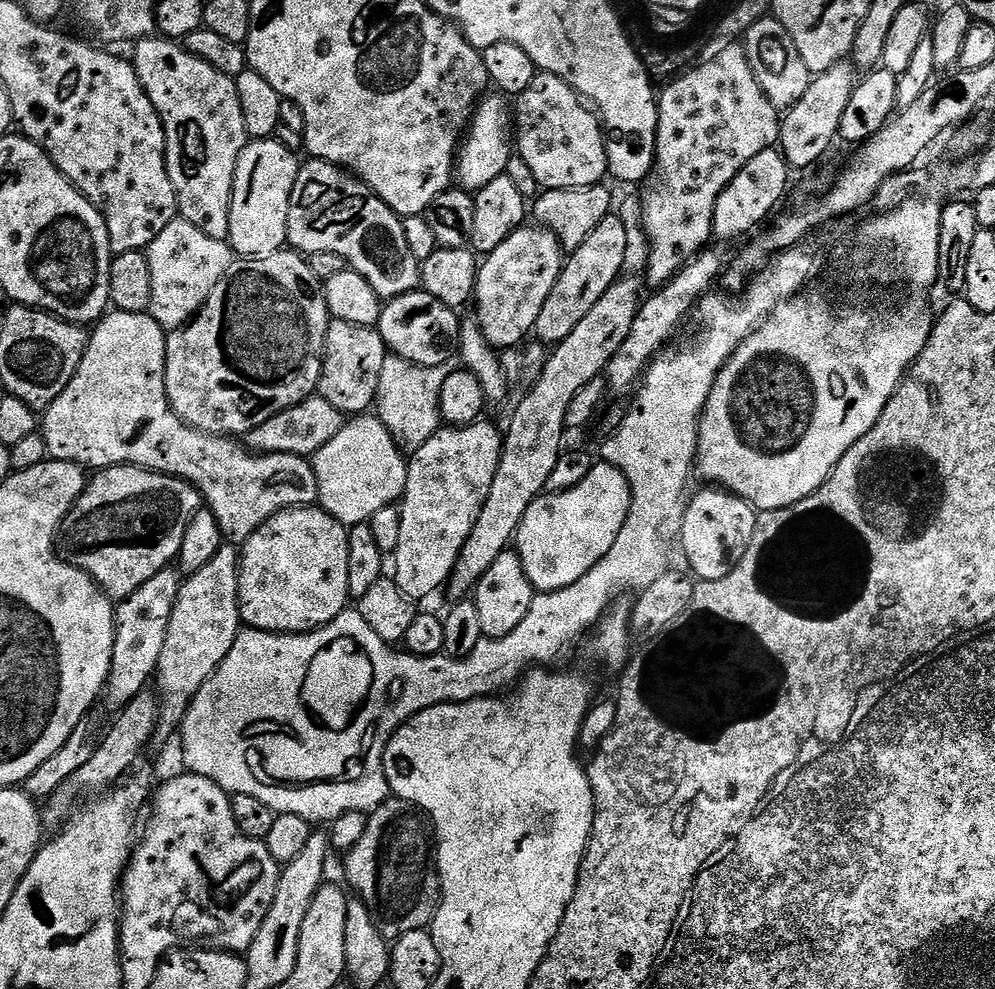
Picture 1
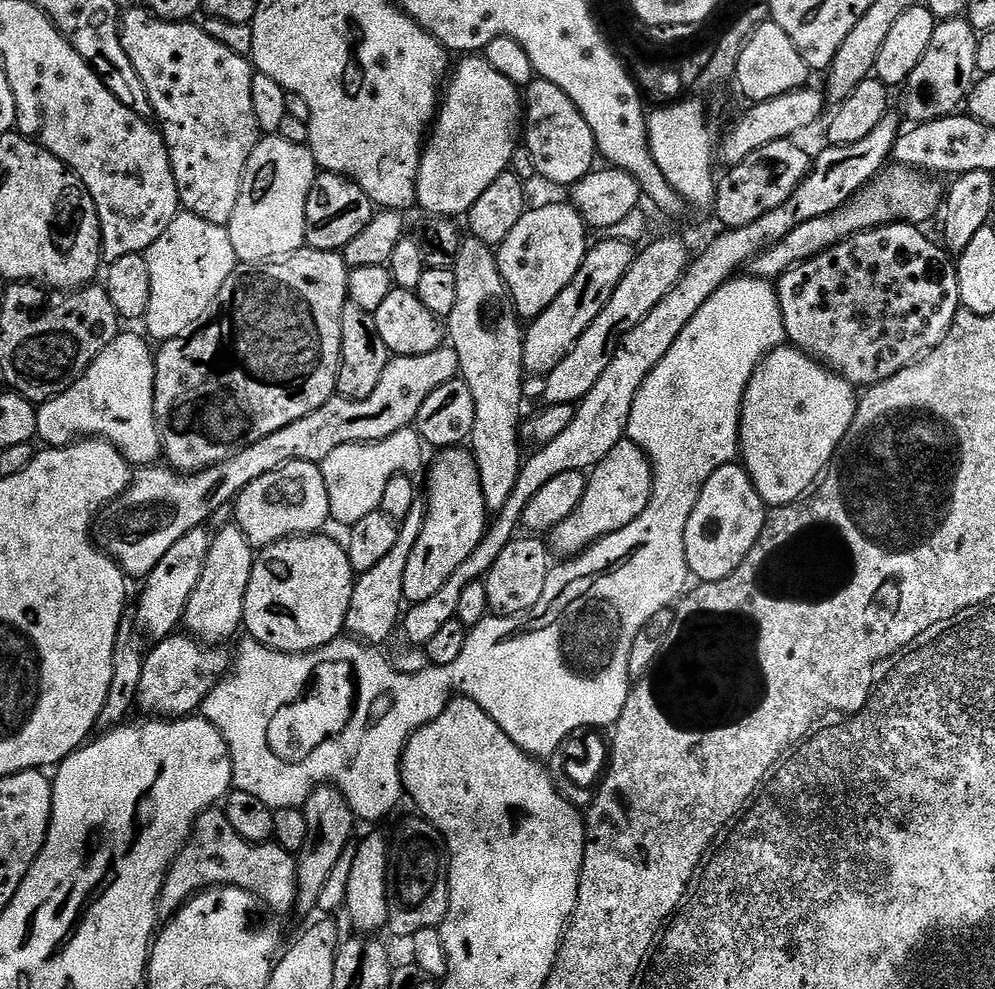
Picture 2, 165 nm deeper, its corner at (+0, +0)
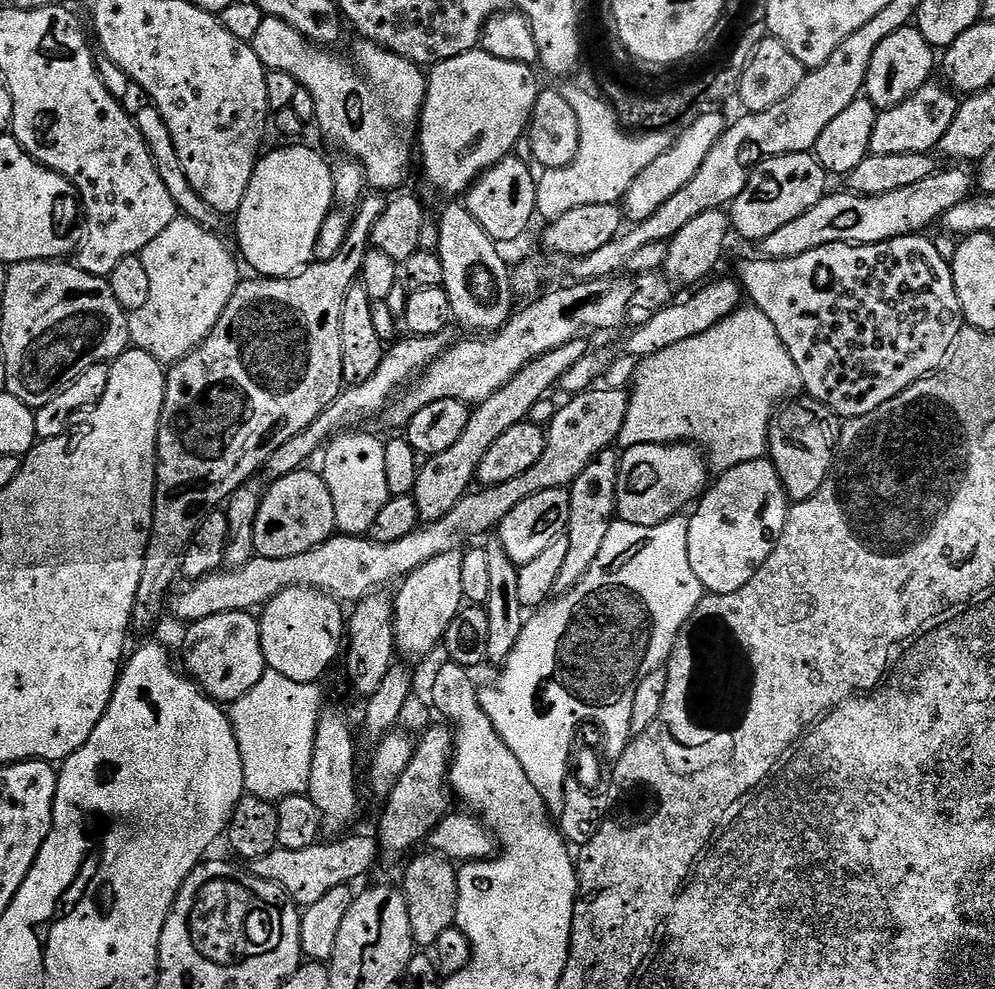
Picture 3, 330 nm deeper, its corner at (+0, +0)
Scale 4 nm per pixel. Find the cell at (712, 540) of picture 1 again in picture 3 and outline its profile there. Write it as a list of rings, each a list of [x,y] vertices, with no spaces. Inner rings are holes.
[[[771,459],[742,462],[742,466],[734,466],[728,472],[721,472],[715,477],[714,483],[695,505],[696,513],[691,513],[688,522],[690,570],[698,574],[698,582],[702,582],[705,593],[718,596],[734,594],[742,590],[742,586],[746,586],[750,578],[754,578],[766,558],[770,558],[774,546],[778,546],[778,538],[782,538],[789,507],[788,492],[784,489],[782,478]]]

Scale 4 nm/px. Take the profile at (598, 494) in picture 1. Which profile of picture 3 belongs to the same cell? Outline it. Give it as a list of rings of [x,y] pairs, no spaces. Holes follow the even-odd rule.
[[[691,442],[634,444],[625,449],[620,457],[616,487],[616,515],[625,524],[658,526],[672,516],[681,515],[684,507],[699,501],[709,487],[710,468],[705,453]]]

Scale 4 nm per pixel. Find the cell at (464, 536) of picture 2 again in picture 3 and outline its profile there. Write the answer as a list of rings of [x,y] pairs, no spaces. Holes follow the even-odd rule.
[[[459,551],[438,554],[418,570],[405,576],[395,589],[393,634],[399,655],[428,656],[441,647],[450,622],[465,603],[462,594],[462,555]],[[401,587],[401,588],[400,588]],[[400,588],[400,589],[399,589]]]

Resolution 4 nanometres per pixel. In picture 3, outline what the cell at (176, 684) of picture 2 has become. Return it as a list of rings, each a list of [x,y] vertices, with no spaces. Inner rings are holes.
[[[251,611],[214,614],[214,618],[191,621],[187,628],[184,645],[180,648],[180,656],[184,659],[182,668],[211,700],[221,706],[231,706],[258,686],[266,665],[260,621]]]

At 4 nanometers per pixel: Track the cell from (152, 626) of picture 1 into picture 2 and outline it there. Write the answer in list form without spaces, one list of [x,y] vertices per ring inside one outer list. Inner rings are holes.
[[[207,527],[195,528],[166,550],[162,562],[154,566],[154,570],[143,581],[144,589],[140,592],[140,605],[134,609],[137,629],[149,641],[165,640],[181,627],[184,611],[190,602],[190,594],[194,594],[194,586],[198,586],[198,578],[202,578],[202,570],[206,566],[208,551],[212,545],[212,536]]]

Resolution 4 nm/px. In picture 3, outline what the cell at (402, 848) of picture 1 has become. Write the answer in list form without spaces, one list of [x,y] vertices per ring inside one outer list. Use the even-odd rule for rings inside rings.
[[[427,854],[420,856],[404,872],[402,891],[408,903],[410,914],[410,930],[413,945],[428,950],[438,937],[454,927],[456,922],[456,907],[458,906],[458,868],[453,861],[439,855]]]

